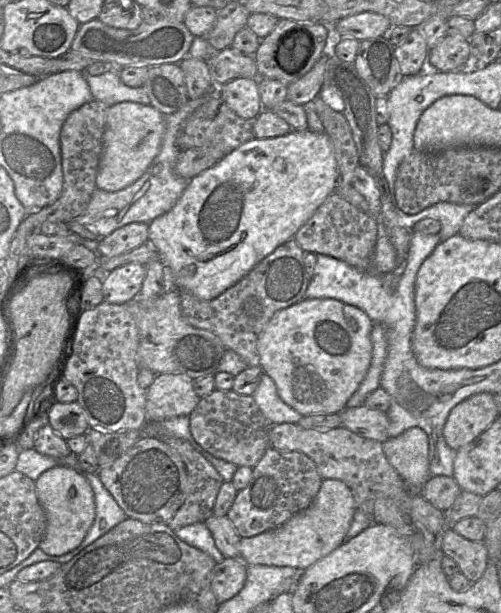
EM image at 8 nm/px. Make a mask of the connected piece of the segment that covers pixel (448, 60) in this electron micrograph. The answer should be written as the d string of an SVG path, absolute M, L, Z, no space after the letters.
M446 35L428 53L429 64L440 72L461 72L471 54L469 40Z

